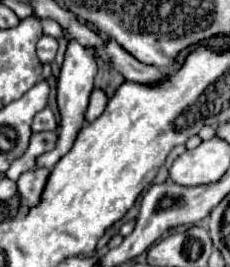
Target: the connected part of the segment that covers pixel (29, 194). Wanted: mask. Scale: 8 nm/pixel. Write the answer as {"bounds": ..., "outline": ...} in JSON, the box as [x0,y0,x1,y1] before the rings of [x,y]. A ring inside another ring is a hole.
{"bounds":[18,168,50,204],"outline":[[[36,168],[32,172],[24,172],[18,178],[18,192],[22,194],[24,202],[38,204],[38,196],[42,196],[42,188],[46,186],[46,176],[50,172],[46,168]]]}

